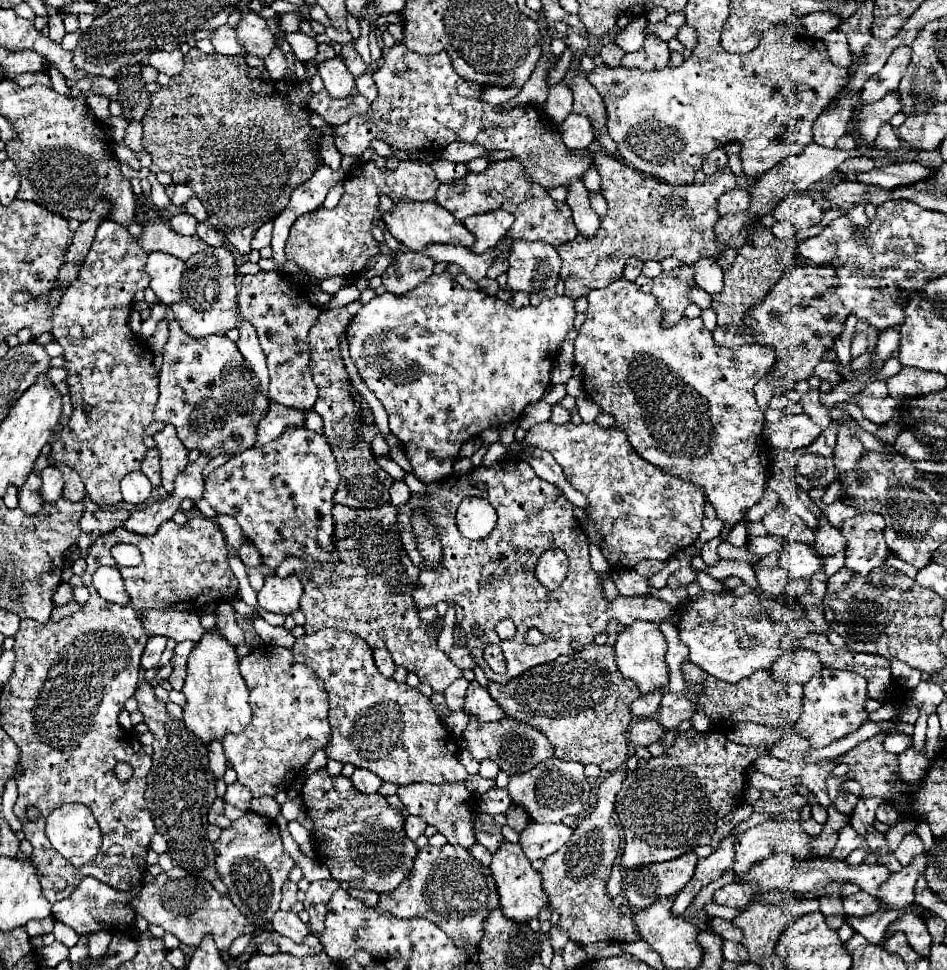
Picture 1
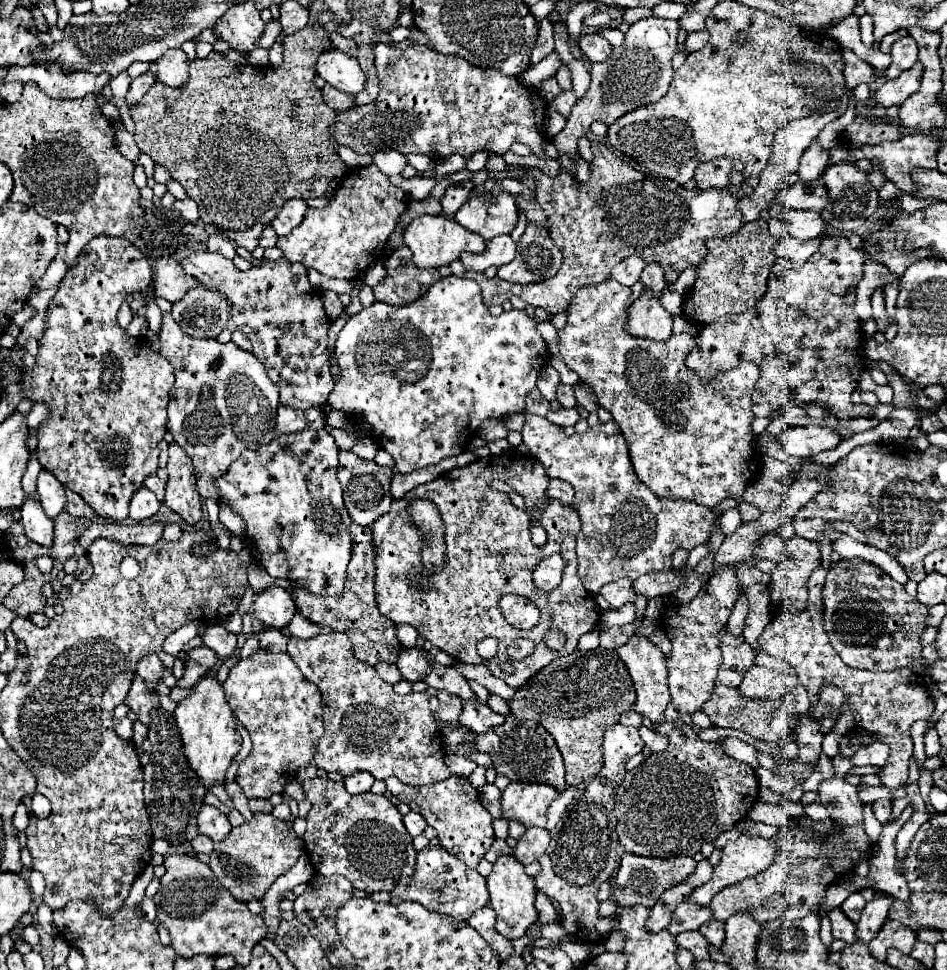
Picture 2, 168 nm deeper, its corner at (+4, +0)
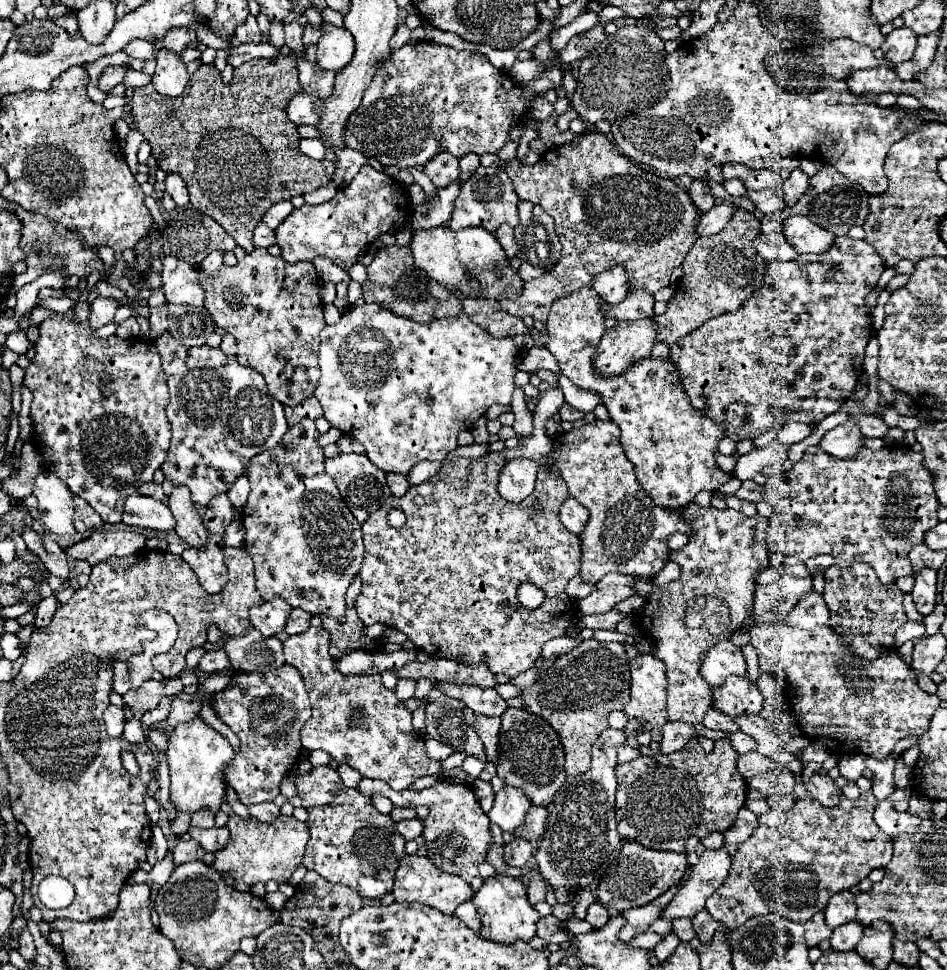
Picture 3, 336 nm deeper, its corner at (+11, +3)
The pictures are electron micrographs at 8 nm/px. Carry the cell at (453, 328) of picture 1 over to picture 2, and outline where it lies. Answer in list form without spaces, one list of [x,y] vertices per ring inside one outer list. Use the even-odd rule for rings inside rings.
[[[455,275],[437,281],[421,299],[417,299],[417,301],[405,305],[405,307],[375,301],[371,307],[367,307],[367,309],[359,311],[357,315],[353,315],[345,323],[345,327],[341,329],[341,333],[335,341],[335,363],[339,367],[341,377],[337,379],[333,391],[329,393],[327,403],[329,403],[331,409],[343,411],[345,415],[349,415],[349,418],[364,421],[365,425],[369,425],[370,436],[374,435],[373,440],[379,443],[379,447],[385,449],[393,457],[397,473],[411,473],[411,471],[421,469],[421,467],[437,465],[445,457],[455,457],[455,455],[463,453],[465,447],[467,447],[467,439],[479,429],[479,425],[485,419],[491,419],[491,417],[503,419],[511,413],[525,411],[525,397],[531,389],[537,387],[537,377],[539,377],[541,369],[547,365],[547,343],[539,335],[539,331],[535,329],[535,323],[539,323],[537,317],[527,317],[525,311],[519,311],[519,309],[511,309],[511,311],[505,311],[505,313],[493,317],[481,301],[479,285],[473,279],[461,279],[461,277],[455,277]]]

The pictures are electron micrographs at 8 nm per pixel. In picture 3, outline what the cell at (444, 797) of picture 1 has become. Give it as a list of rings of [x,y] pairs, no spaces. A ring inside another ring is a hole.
[[[364,778],[358,784],[358,790],[364,796],[382,794],[382,796],[390,798],[392,804],[396,804],[396,806],[428,806],[430,812],[424,820],[424,840],[426,840],[430,860],[438,868],[442,868],[450,874],[462,876],[466,882],[470,882],[470,886],[474,890],[478,890],[482,886],[484,878],[478,874],[478,864],[486,860],[486,848],[492,842],[492,838],[490,838],[490,830],[488,830],[490,820],[482,812],[480,804],[472,792],[472,786],[454,784],[448,780],[438,780],[434,786],[424,788],[424,790],[404,788],[400,792],[396,792],[384,780]]]

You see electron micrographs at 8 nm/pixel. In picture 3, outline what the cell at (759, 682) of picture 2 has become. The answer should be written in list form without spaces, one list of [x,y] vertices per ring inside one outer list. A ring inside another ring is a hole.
[[[730,676],[722,686],[712,688],[712,706],[726,716],[756,714],[762,710],[762,694],[748,676]]]

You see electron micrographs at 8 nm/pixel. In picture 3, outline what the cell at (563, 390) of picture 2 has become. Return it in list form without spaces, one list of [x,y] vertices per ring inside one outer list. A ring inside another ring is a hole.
[[[544,388],[544,390],[540,392],[540,400],[538,400],[536,412],[534,412],[534,432],[532,432],[532,436],[522,438],[516,448],[504,448],[504,450],[500,450],[500,452],[488,452],[488,454],[484,454],[482,458],[476,458],[476,460],[470,460],[470,458],[454,458],[452,462],[448,462],[448,464],[446,464],[438,474],[434,474],[432,478],[424,480],[424,482],[418,484],[418,486],[410,486],[410,490],[406,492],[406,496],[402,496],[402,498],[390,496],[390,498],[386,500],[386,504],[382,504],[382,508],[380,508],[378,512],[374,512],[374,514],[368,516],[368,520],[362,524],[362,538],[364,538],[364,562],[362,562],[362,568],[360,568],[362,592],[360,592],[358,600],[356,600],[358,616],[360,616],[360,620],[362,620],[366,626],[376,624],[376,622],[384,622],[386,626],[392,626],[392,628],[396,628],[396,630],[408,634],[408,638],[410,638],[422,652],[426,652],[426,654],[432,656],[432,658],[450,658],[450,660],[458,660],[458,662],[470,664],[470,666],[474,666],[474,664],[482,662],[482,660],[486,660],[486,664],[488,664],[488,668],[490,668],[492,674],[504,674],[504,676],[508,676],[508,678],[514,678],[514,676],[518,676],[518,674],[522,674],[522,672],[526,672],[528,668],[534,666],[534,662],[536,662],[536,658],[540,656],[542,646],[544,646],[546,640],[552,640],[552,638],[556,638],[556,636],[566,636],[566,632],[568,632],[572,626],[576,626],[576,624],[580,622],[582,612],[580,612],[580,608],[578,608],[578,600],[574,600],[574,598],[570,598],[570,596],[566,594],[568,582],[570,582],[574,576],[578,576],[578,572],[580,572],[580,568],[578,568],[580,544],[578,544],[578,536],[574,536],[572,532],[568,532],[568,530],[564,528],[564,524],[558,520],[558,508],[560,508],[562,500],[568,498],[568,488],[566,488],[566,484],[562,484],[562,478],[560,478],[558,474],[550,472],[550,468],[538,468],[538,474],[536,474],[536,488],[534,488],[534,492],[532,492],[528,498],[524,498],[520,504],[516,504],[516,502],[506,502],[506,500],[500,496],[498,488],[496,488],[496,486],[498,486],[500,472],[504,470],[504,466],[506,466],[510,460],[516,460],[516,458],[540,460],[540,458],[544,458],[544,456],[550,454],[550,450],[552,450],[552,438],[546,434],[544,424],[546,424],[548,418],[552,418],[552,416],[560,410],[562,404],[564,404],[564,394],[562,394],[560,388]],[[534,504],[540,504],[542,510],[536,512],[536,510],[534,510]],[[390,508],[400,508],[400,510],[404,510],[404,514],[406,514],[406,524],[404,524],[400,530],[392,528],[392,526],[388,524],[388,520],[386,520],[386,514],[388,514]],[[524,582],[536,584],[536,586],[544,592],[544,602],[542,602],[538,608],[534,608],[534,610],[524,608],[524,606],[518,602],[518,598],[516,598],[516,592],[518,592],[520,584],[524,584]]]

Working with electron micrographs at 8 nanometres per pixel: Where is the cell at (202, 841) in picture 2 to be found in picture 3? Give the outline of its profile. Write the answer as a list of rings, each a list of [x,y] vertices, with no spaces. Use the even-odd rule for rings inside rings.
[[[178,840],[172,856],[174,856],[174,862],[176,864],[182,864],[182,862],[190,862],[196,858],[196,850],[200,848],[200,844],[196,840]]]

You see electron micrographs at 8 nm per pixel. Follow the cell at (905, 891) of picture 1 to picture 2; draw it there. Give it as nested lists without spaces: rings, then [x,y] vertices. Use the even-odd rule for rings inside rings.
[[[875,895],[875,899],[869,901],[867,907],[861,911],[861,919],[857,921],[857,939],[861,943],[869,943],[877,935],[877,931],[887,919],[889,905],[891,905],[889,897]]]

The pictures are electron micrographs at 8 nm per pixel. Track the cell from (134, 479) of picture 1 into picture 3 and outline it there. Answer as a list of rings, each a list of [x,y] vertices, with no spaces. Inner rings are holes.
[[[128,496],[124,504],[122,522],[128,526],[138,528],[152,528],[152,530],[172,530],[174,518],[164,502],[154,500],[152,496]]]

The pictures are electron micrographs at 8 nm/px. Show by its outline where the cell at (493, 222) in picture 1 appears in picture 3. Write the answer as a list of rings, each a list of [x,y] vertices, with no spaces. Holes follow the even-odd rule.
[[[492,164],[490,168],[480,166],[466,182],[460,184],[460,194],[456,198],[454,212],[452,212],[448,226],[452,230],[460,230],[460,228],[468,228],[468,226],[480,226],[488,232],[494,232],[500,224],[510,224],[514,228],[518,224],[516,204],[518,204],[518,196],[514,192],[512,182],[506,176],[504,168],[500,168],[498,164]]]

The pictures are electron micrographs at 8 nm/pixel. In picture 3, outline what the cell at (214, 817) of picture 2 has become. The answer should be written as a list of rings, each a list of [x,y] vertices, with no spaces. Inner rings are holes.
[[[190,826],[188,834],[200,842],[200,846],[206,850],[206,852],[216,852],[220,848],[224,848],[224,844],[228,842],[228,828],[196,828],[196,826]]]

